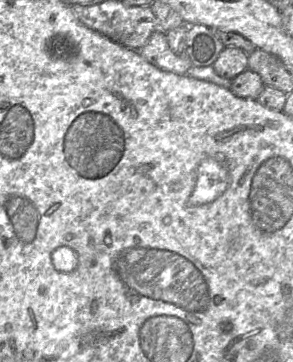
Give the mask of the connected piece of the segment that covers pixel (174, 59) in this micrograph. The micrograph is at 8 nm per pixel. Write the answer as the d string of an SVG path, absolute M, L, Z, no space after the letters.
M162 30L153 32L142 48L134 50L158 68L176 74L186 74L193 66L186 54L176 54L171 50L166 32Z

